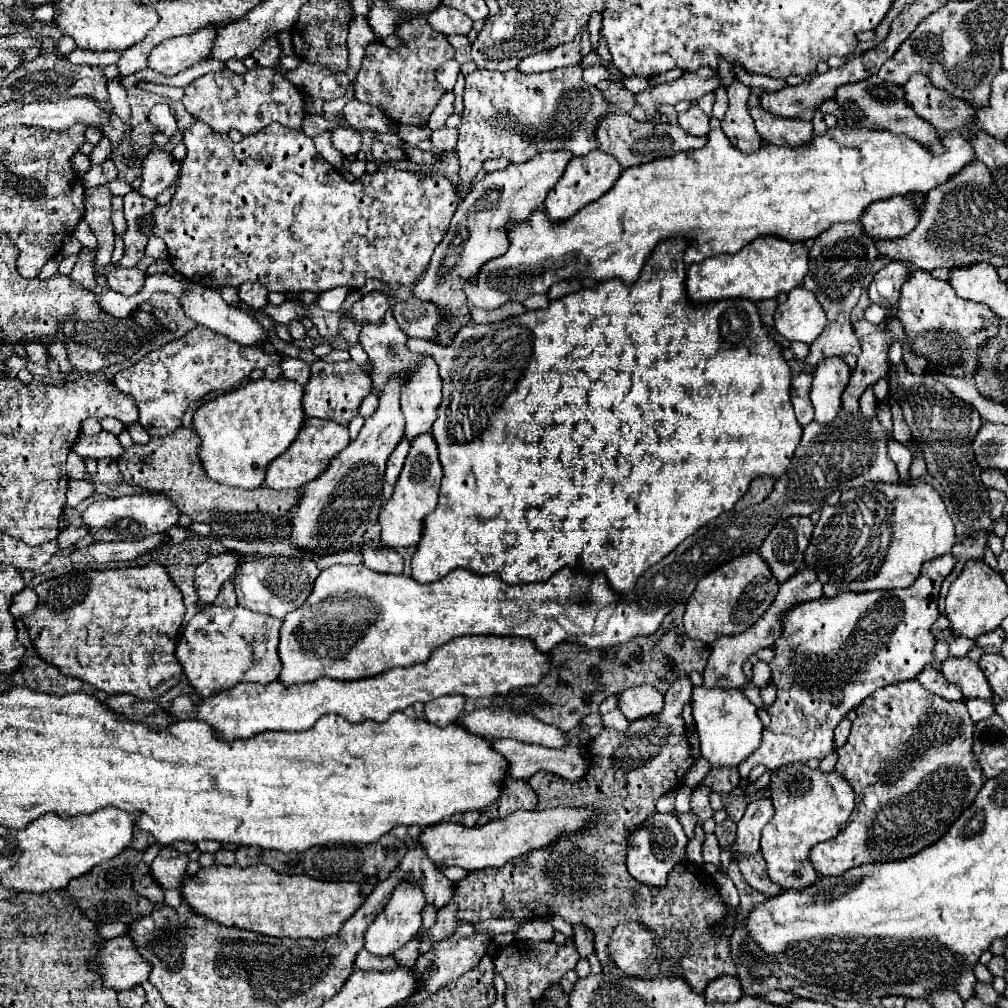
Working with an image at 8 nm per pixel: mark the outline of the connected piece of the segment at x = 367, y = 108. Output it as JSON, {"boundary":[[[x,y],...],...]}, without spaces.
{"boundary":[[[348,101],[342,109],[344,119],[354,129],[370,129],[376,133],[388,133],[396,131],[396,125],[382,113],[382,109],[374,109],[372,105],[366,105],[362,101]]]}

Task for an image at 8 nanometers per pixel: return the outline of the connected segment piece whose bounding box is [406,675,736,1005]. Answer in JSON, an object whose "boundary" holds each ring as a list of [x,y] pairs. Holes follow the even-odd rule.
{"boundary":[[[682,675],[664,693],[662,713],[632,721],[624,733],[604,727],[602,733],[588,743],[588,747],[592,745],[592,755],[588,753],[590,769],[582,779],[568,781],[544,771],[528,779],[530,787],[538,795],[536,809],[558,805],[610,805],[614,813],[610,813],[610,817],[606,817],[606,825],[602,825],[598,833],[590,833],[590,837],[570,837],[570,841],[558,841],[554,849],[528,853],[526,857],[518,857],[502,867],[474,871],[466,879],[458,881],[454,897],[438,911],[436,925],[420,933],[418,953],[424,955],[420,955],[416,965],[410,969],[418,973],[420,989],[406,1003],[416,1005],[426,995],[438,991],[442,985],[458,979],[462,973],[478,965],[478,961],[486,955],[492,937],[472,925],[460,925],[456,929],[458,921],[480,923],[492,917],[516,921],[546,919],[556,911],[556,905],[562,907],[564,921],[570,925],[582,923],[594,933],[594,943],[598,945],[596,955],[604,973],[644,979],[682,975],[698,993],[702,993],[706,985],[720,975],[736,975],[736,965],[730,953],[730,935],[734,931],[736,913],[732,907],[722,903],[718,889],[706,871],[682,861],[682,865],[676,865],[670,871],[668,885],[664,889],[654,889],[650,885],[638,885],[638,881],[630,879],[626,869],[630,833],[636,825],[656,813],[656,801],[682,785],[684,775],[694,765],[682,719],[682,709],[690,701],[690,693],[690,677]],[[722,919],[726,925],[724,943],[714,931],[716,923]],[[630,921],[642,923],[650,931],[658,933],[658,943],[656,935],[652,941],[652,953],[642,953],[642,957],[640,953],[612,953],[610,941],[614,929]]]}

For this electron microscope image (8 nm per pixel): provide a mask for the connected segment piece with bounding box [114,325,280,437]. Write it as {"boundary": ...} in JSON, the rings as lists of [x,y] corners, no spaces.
{"boundary":[[[194,327],[184,337],[162,345],[160,349],[148,353],[138,363],[118,371],[114,383],[122,393],[130,393],[138,401],[140,425],[152,435],[170,435],[174,429],[182,427],[182,415],[186,409],[208,393],[230,393],[242,379],[246,379],[252,369],[266,369],[270,363],[280,363],[278,353],[266,353],[258,347],[244,347],[228,337],[218,337],[208,327]]]}

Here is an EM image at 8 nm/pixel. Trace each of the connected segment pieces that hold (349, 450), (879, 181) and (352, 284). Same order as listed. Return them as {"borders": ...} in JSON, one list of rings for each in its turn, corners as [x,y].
{"borders":[[[[408,371],[390,377],[380,393],[380,405],[374,415],[366,417],[358,437],[350,441],[346,449],[330,461],[328,473],[322,473],[318,481],[302,487],[302,501],[292,513],[292,535],[290,541],[314,553],[342,553],[364,541],[368,527],[378,523],[382,507],[382,485],[386,461],[394,447],[404,437],[404,415],[400,409],[402,379]]],[[[832,127],[828,129],[826,133],[822,135],[812,135],[812,141],[810,145],[798,145],[798,147],[790,147],[790,145],[774,145],[774,143],[764,143],[758,151],[754,153],[742,153],[740,149],[732,147],[728,137],[716,129],[716,131],[710,131],[708,133],[708,143],[702,147],[702,149],[694,149],[694,151],[684,151],[684,153],[676,153],[674,157],[664,157],[664,159],[656,159],[656,161],[650,161],[650,163],[642,163],[642,165],[636,165],[636,167],[630,167],[630,169],[624,169],[620,179],[614,183],[614,187],[604,195],[600,197],[598,201],[586,205],[584,209],[580,209],[572,219],[560,223],[560,225],[552,225],[548,219],[546,219],[546,213],[544,211],[534,211],[528,221],[524,221],[522,225],[510,225],[510,249],[506,255],[494,259],[494,261],[488,261],[484,267],[482,267],[482,273],[478,275],[478,285],[466,285],[466,295],[468,295],[468,301],[470,305],[474,307],[482,307],[482,309],[498,309],[502,307],[504,303],[508,301],[524,301],[526,297],[534,295],[534,293],[546,293],[554,283],[558,281],[566,281],[566,279],[580,279],[580,277],[590,277],[590,279],[598,279],[598,281],[606,281],[606,279],[622,279],[624,283],[632,285],[648,255],[654,251],[654,247],[664,241],[664,239],[670,239],[670,237],[684,237],[688,241],[692,241],[692,245],[686,249],[684,253],[684,261],[686,265],[692,265],[692,263],[702,263],[706,257],[712,257],[712,255],[720,255],[720,253],[738,253],[742,247],[746,247],[750,241],[754,241],[756,237],[762,237],[762,235],[776,235],[776,237],[782,237],[786,241],[808,241],[810,237],[816,237],[818,233],[822,233],[822,229],[828,229],[832,223],[848,223],[848,221],[856,221],[862,217],[862,213],[866,211],[868,205],[872,205],[874,201],[880,201],[880,199],[890,199],[894,195],[908,195],[908,193],[928,193],[930,189],[946,183],[950,177],[954,177],[956,173],[960,173],[966,165],[970,165],[974,161],[974,149],[970,145],[970,141],[966,137],[962,137],[960,131],[952,131],[952,133],[942,133],[940,135],[940,143],[944,145],[944,153],[942,155],[934,155],[932,151],[928,151],[922,143],[902,135],[902,133],[892,133],[892,131],[878,131],[878,129],[854,129],[854,127]]],[[[196,121],[186,133],[184,133],[184,145],[188,149],[186,159],[182,161],[182,171],[180,171],[180,183],[178,191],[174,193],[172,201],[168,205],[158,205],[154,209],[154,219],[156,227],[152,229],[154,235],[162,237],[168,245],[170,253],[170,263],[172,267],[188,281],[206,285],[210,289],[222,289],[224,285],[238,287],[244,281],[258,281],[266,285],[268,291],[278,291],[278,293],[302,293],[302,291],[312,291],[312,293],[324,293],[334,287],[348,287],[350,291],[362,289],[366,279],[378,279],[382,283],[398,283],[398,285],[412,285],[418,281],[418,277],[426,271],[426,265],[430,263],[430,257],[434,253],[434,247],[444,239],[448,225],[456,213],[456,207],[462,199],[462,193],[458,187],[444,175],[422,175],[422,173],[412,173],[412,171],[402,171],[396,169],[390,163],[380,163],[378,171],[374,175],[364,173],[356,181],[346,181],[338,169],[334,169],[330,163],[326,163],[320,153],[314,147],[314,141],[306,137],[298,129],[286,129],[282,125],[268,125],[260,133],[244,137],[240,143],[234,143],[228,135],[220,135],[212,131],[206,123]]]]}

